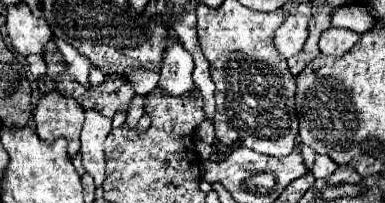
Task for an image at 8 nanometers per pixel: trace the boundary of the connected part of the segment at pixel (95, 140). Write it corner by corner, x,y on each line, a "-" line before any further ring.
85,111
85,123
81,131
81,157
85,171
95,179
95,185
101,187
105,181
105,157
103,141
111,131
111,119
101,117
99,111

